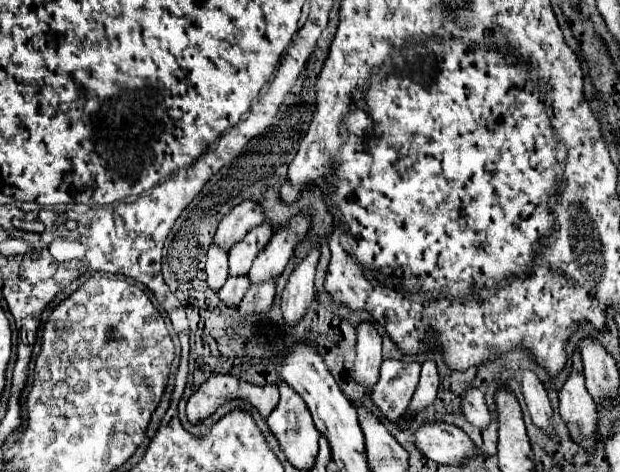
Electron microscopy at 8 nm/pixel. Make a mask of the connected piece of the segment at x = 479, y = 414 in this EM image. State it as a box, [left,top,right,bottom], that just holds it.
[461,387,491,427]

